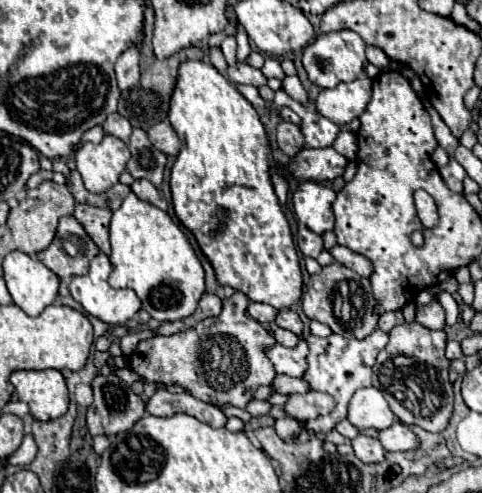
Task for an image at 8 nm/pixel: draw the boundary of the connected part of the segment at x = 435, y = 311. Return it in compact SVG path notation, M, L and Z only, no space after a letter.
M434 302L434 306L422 306L422 310L416 312L416 322L422 324L428 330L442 330L444 328L444 308L440 302Z

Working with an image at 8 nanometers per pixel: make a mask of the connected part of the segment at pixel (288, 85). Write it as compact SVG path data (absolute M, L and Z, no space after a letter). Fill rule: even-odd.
M286 76L284 82L282 82L282 90L284 90L290 98L294 98L294 100L298 100L298 102L304 102L304 104L308 102L306 90L302 88L298 76Z

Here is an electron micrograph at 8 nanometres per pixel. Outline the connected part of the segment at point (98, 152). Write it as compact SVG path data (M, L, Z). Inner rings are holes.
M104 136L100 144L82 144L76 150L74 158L76 170L80 172L86 190L92 194L102 194L110 190L118 182L120 174L126 170L130 150L122 140Z

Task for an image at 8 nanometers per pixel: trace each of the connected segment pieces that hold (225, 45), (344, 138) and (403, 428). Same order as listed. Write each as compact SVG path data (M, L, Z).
M226 35L226 40L220 44L224 56L226 56L226 62L232 66L236 64L236 38L231 35Z
M342 128L340 130L340 134L338 134L338 138L336 138L336 142L334 142L334 146L332 146L336 152L340 152L342 156L346 156L348 160L356 160L356 150L358 150L358 146L356 146L356 136L352 134L352 132L348 132L346 128Z
M396 420L390 428L380 432L380 442L388 452L406 452L418 446L416 434L410 430L408 424Z

